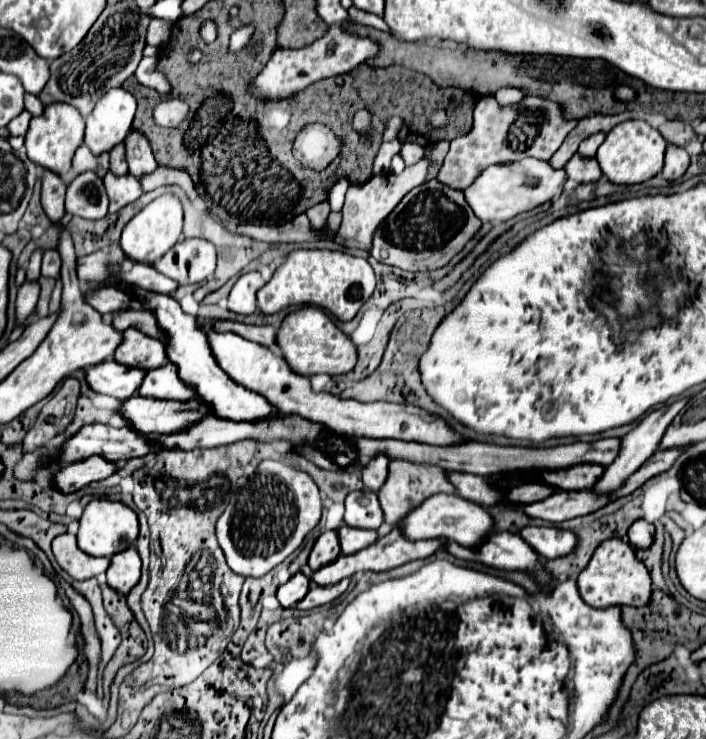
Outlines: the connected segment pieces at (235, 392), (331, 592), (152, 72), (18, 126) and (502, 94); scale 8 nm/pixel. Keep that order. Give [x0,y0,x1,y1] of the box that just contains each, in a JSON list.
[[124,283,274,421],[296,579,348,609],[134,57,172,94],[8,111,32,137],[494,87,526,107]]

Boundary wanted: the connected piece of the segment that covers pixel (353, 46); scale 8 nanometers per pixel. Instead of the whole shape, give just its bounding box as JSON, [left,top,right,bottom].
[252,25,378,99]

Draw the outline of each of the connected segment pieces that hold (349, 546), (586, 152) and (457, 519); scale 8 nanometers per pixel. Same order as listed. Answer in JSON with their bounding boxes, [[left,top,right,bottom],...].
[[338,525,378,555],[578,133,606,157],[398,495,494,545]]

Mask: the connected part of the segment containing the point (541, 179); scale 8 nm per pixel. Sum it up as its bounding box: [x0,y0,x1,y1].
[464,157,566,221]

